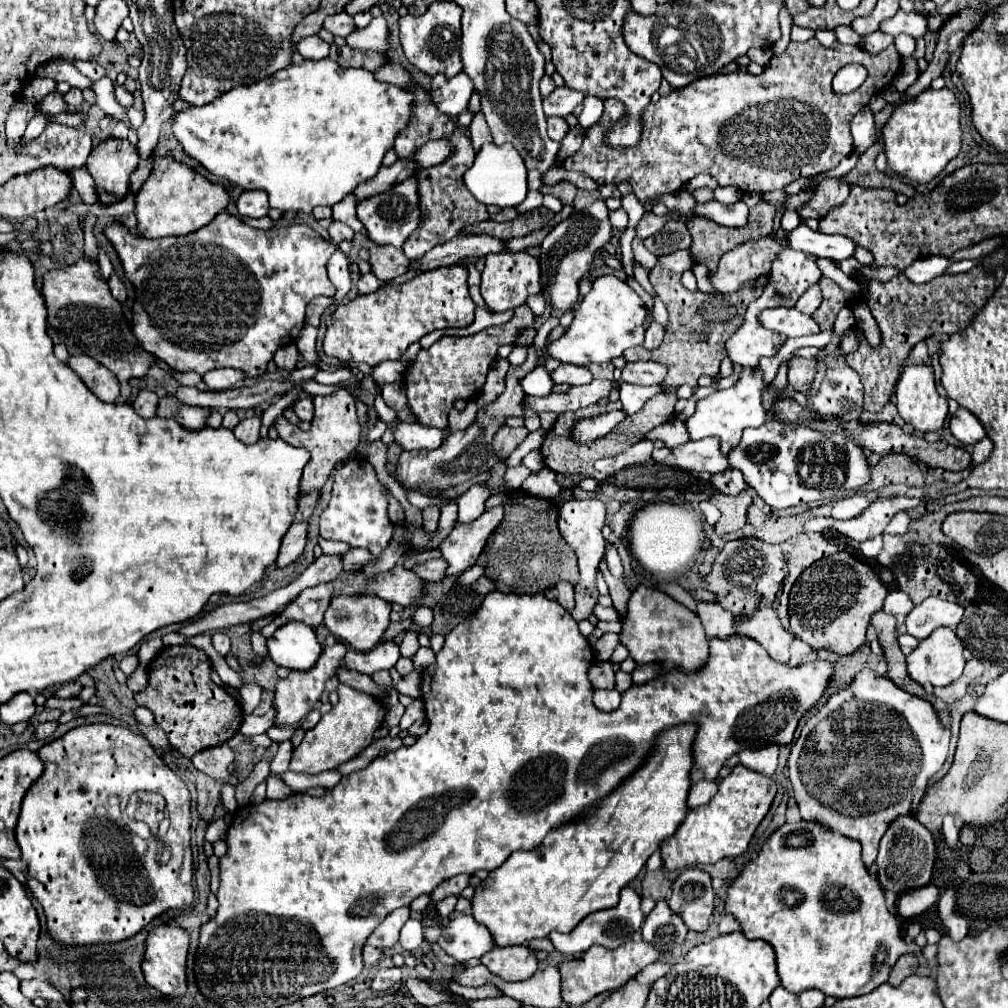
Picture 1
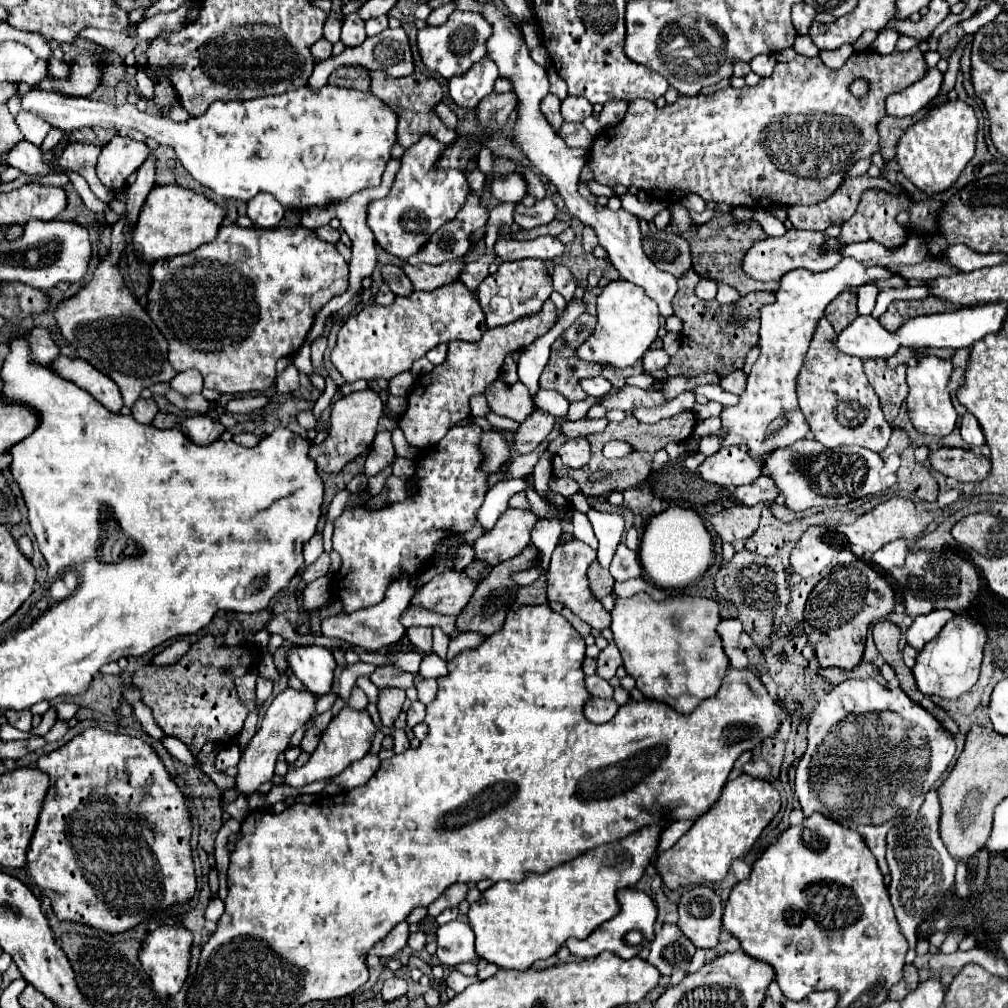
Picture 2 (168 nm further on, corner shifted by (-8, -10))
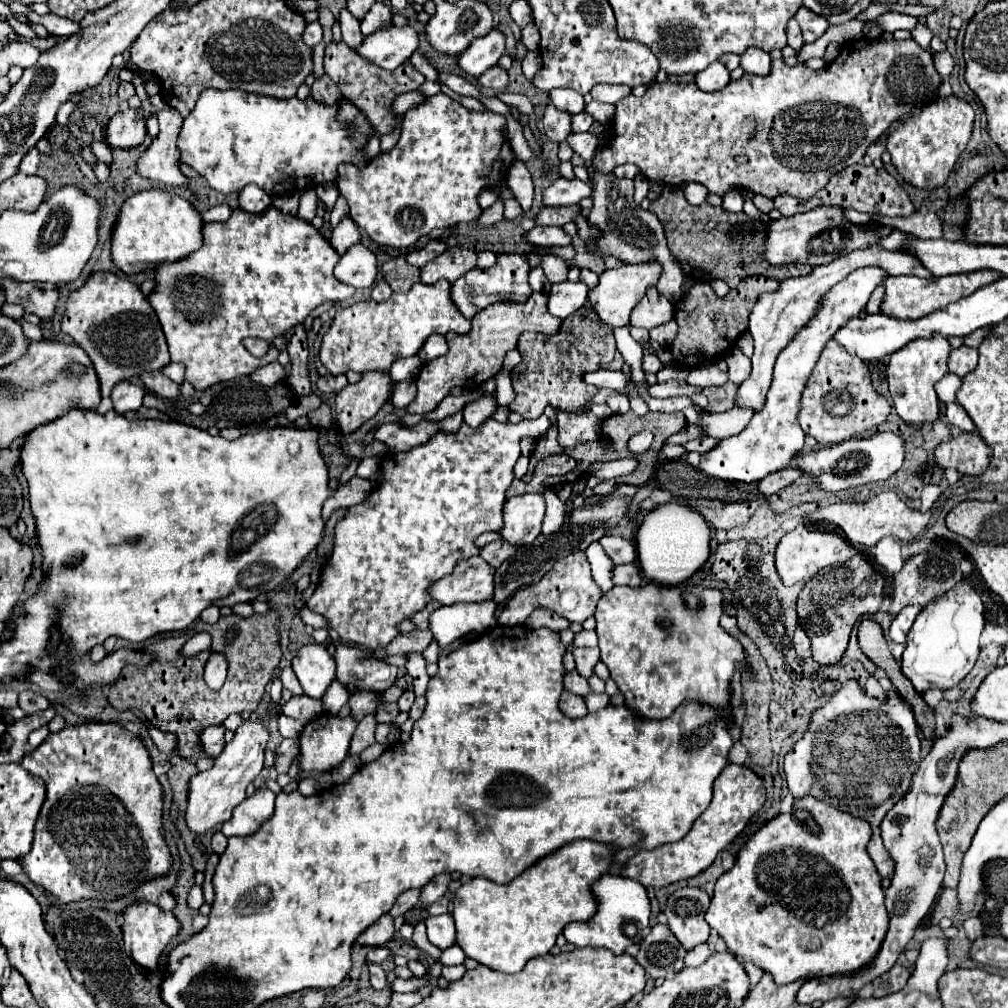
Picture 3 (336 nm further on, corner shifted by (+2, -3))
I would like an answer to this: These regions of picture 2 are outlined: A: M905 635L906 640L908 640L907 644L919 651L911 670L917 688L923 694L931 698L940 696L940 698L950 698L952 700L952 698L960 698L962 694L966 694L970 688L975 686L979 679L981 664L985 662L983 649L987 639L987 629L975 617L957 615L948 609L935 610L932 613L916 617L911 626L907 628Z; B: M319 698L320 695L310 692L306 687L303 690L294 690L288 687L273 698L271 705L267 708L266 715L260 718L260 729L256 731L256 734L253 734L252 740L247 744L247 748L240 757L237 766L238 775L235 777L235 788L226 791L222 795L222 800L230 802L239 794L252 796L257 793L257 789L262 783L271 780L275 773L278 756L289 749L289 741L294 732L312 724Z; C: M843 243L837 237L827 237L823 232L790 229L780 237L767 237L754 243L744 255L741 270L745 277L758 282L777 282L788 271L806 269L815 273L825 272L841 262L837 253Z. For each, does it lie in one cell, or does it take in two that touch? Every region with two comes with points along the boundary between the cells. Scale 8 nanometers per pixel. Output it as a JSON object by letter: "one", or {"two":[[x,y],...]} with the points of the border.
{"A":{"two":[[957,616],[949,620],[930,641],[918,650]]},"B":"one","C":"one"}

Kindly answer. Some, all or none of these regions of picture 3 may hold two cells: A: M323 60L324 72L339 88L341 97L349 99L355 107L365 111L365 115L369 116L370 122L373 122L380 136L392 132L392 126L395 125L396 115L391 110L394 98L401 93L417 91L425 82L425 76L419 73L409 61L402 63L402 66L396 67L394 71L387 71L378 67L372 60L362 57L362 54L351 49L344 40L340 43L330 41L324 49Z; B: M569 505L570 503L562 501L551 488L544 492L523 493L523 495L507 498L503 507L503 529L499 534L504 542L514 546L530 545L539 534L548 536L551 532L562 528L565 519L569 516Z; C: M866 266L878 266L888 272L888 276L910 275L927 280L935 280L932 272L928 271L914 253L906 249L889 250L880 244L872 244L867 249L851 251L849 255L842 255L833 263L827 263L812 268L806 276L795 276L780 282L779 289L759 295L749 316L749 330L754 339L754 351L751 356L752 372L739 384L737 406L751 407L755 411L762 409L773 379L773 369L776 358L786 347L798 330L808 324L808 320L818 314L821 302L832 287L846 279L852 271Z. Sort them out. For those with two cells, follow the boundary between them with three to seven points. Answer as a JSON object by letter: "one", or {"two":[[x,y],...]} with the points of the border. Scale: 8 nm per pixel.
{"A":"one","B":{"two":[[543,492],[545,511],[540,528],[541,533]]},"C":"one"}

